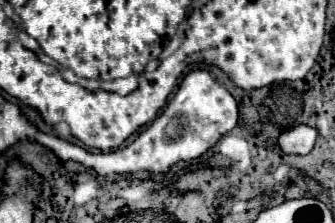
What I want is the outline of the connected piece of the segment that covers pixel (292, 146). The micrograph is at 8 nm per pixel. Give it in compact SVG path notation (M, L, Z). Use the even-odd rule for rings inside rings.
M294 126L292 130L280 134L278 144L284 154L308 154L314 148L318 132L310 126Z

